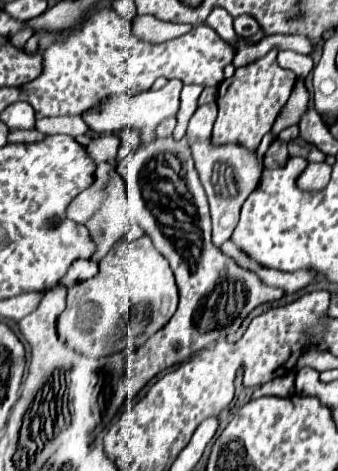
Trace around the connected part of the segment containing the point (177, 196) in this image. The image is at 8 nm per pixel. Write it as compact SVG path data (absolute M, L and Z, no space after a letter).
M156 137L150 145L142 145L134 155L118 161L116 173L124 179L126 195L134 207L134 219L152 239L154 247L168 259L180 291L174 317L144 347L134 351L134 391L142 391L160 371L184 363L220 337L236 333L254 307L280 299L284 291L264 285L254 273L238 267L212 243L208 201L186 137L180 141Z

